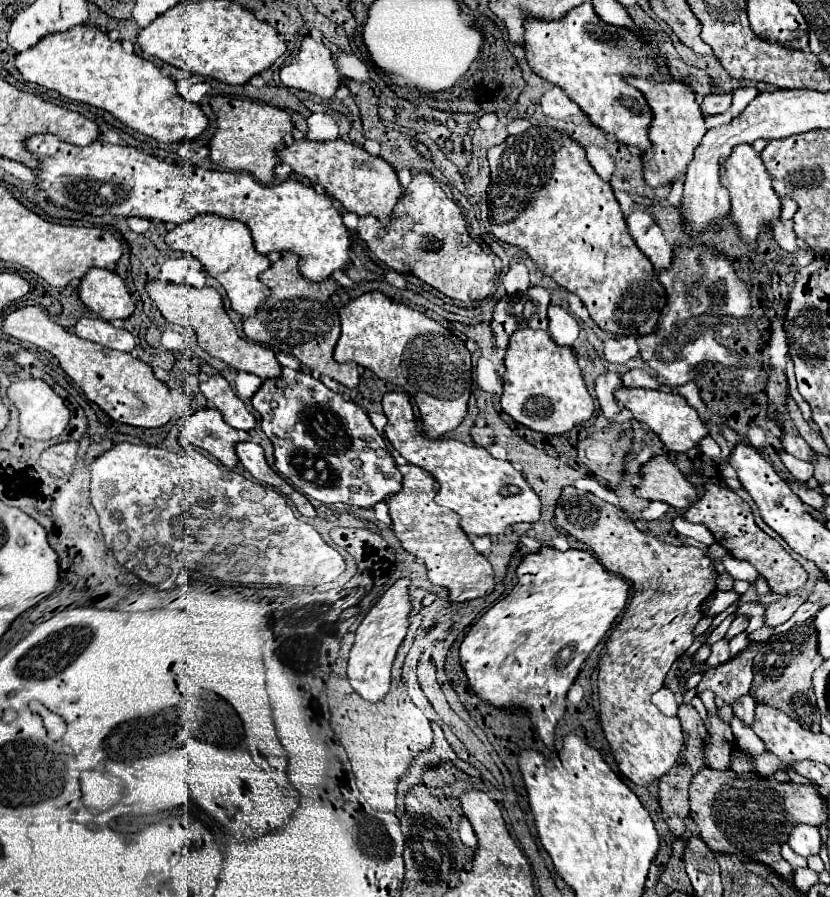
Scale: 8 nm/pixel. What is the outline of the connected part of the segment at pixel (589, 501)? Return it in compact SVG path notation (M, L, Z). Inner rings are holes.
M564 487L556 505L556 523L578 541L586 543L600 563L610 571L628 579L634 587L634 597L610 639L606 641L606 655L600 661L598 693L600 693L600 725L614 751L618 769L636 785L650 785L654 779L662 777L676 763L682 749L682 729L678 717L662 715L650 701L650 695L662 689L664 677L670 665L694 643L694 627L702 619L700 603L716 589L714 571L710 559L698 547L674 547L648 533L642 533L626 517L620 507L614 507L588 491L576 487Z

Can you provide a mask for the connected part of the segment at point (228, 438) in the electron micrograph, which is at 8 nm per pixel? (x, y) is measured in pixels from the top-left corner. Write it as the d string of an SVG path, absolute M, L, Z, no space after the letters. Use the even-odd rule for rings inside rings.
M200 409L188 415L188 421L180 433L182 449L204 449L214 455L224 467L232 469L238 463L234 453L236 443L248 441L250 433L230 427L216 409Z

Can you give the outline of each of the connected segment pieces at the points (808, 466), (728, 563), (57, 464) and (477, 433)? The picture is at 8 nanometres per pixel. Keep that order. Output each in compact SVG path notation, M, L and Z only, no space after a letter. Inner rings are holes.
M786 451L780 453L780 459L782 459L782 463L786 465L786 469L788 469L800 483L806 483L806 481L814 475L814 465L812 465L812 463L804 463L804 461L788 455Z
M728 553L724 555L722 565L726 567L726 573L732 575L734 579L744 579L744 581L750 581L750 583L756 583L760 579L760 573L748 561L738 561Z
M64 441L64 443L52 445L42 453L40 465L54 477L70 475L76 463L76 451L78 451L76 441Z
M474 425L472 431L470 431L470 435L472 435L474 443L480 445L480 447L490 447L490 445L494 443L494 431L492 431L492 427L488 427L488 425L484 425L484 427Z

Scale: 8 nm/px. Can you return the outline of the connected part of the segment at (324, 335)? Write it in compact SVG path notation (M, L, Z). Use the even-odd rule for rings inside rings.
M282 253L282 259L272 263L260 275L260 281L270 287L270 297L258 307L258 313L254 317L248 317L244 321L246 337L250 341L268 345L272 351L292 353L308 369L326 375L346 387L358 387L358 365L344 365L334 359L334 347L340 337L340 319L330 297L338 289L338 283L334 279L328 279L324 283L312 283L304 279L298 271L296 253Z

